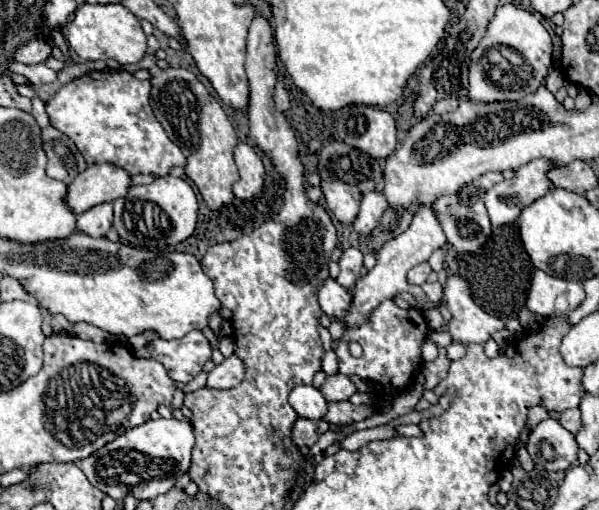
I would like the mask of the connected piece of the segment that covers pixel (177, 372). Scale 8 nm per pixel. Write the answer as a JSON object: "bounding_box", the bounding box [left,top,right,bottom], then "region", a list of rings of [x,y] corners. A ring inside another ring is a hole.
{"bounding_box":[128,331,212,383],"region":[[[144,331],[140,335],[134,335],[132,339],[128,339],[128,347],[132,349],[132,353],[136,357],[144,357],[144,359],[156,359],[158,363],[162,363],[170,375],[170,379],[180,381],[180,383],[188,383],[190,379],[194,379],[204,363],[210,359],[212,355],[212,347],[210,341],[204,337],[202,331],[190,331],[188,335],[184,335],[182,339],[160,339],[160,335],[156,335],[156,331]]]}

